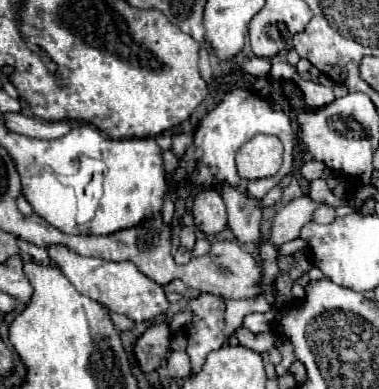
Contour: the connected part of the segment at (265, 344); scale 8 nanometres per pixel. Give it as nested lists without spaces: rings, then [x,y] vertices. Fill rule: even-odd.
[[[238,328],[236,330],[236,338],[242,346],[254,350],[254,352],[268,352],[272,346],[274,346],[274,336],[270,332],[264,332],[264,334],[254,334],[246,328]]]

